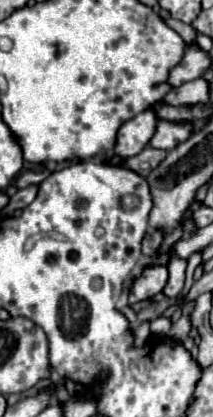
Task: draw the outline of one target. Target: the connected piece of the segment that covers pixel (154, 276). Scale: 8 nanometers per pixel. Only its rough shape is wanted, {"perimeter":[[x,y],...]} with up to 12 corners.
{"perimeter":[[146,267],[130,289],[130,303],[158,295],[168,281],[166,267]]}

